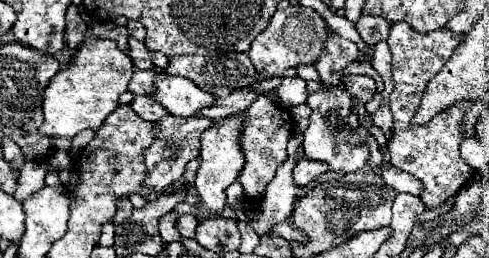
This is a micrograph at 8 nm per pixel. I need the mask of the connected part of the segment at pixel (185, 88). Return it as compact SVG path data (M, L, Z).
M157 73L153 97L177 117L197 117L201 109L215 101L215 97L193 85L193 81L187 81L185 77L167 77L165 73Z

